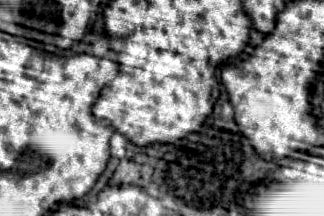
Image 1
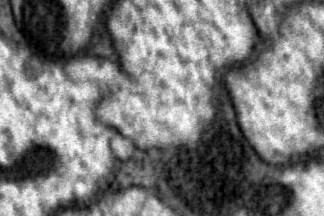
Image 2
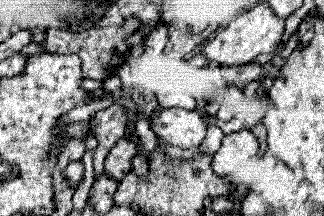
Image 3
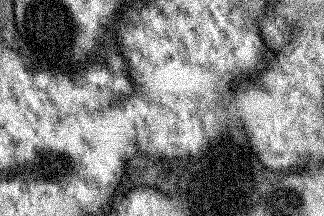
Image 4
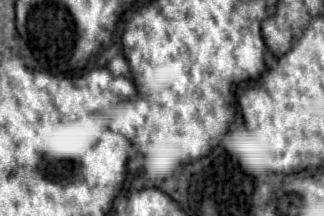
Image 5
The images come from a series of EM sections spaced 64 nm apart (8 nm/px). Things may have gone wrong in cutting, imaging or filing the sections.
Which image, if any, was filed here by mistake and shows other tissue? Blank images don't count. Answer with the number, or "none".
3

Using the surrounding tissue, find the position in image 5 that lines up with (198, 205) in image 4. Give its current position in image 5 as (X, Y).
(198, 205)

